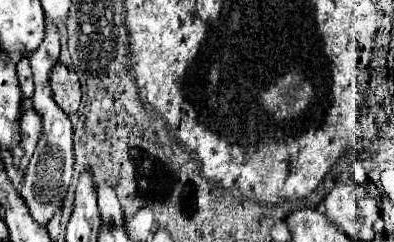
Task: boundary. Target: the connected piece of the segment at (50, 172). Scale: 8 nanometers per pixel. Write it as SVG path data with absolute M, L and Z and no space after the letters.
M46 20L46 38L40 44L36 52L30 54L30 66L34 72L34 84L36 92L32 98L32 106L42 114L42 136L36 146L34 156L30 158L30 164L26 168L26 176L22 182L22 198L26 200L26 206L30 208L30 214L36 222L50 222L54 212L58 210L60 202L66 196L66 190L72 180L72 168L74 168L74 150L72 150L72 124L68 116L58 108L58 104L52 98L52 88L50 88L50 72L56 64L60 52L60 34L58 28L52 20Z

